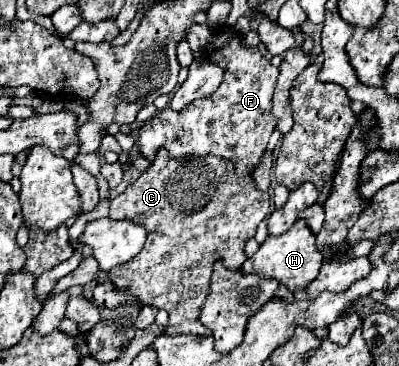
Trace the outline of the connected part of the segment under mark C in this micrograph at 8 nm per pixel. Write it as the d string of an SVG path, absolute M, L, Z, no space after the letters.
M157 153L155 161L141 173L141 177L129 185L119 197L115 197L111 201L111 211L109 211L109 217L111 219L131 219L143 227L147 227L147 241L145 241L145 247L141 249L139 255L135 255L129 263L125 265L117 265L109 271L109 279L117 285L117 287L123 287L125 291L129 291L131 295L135 295L137 299L141 299L143 305L151 305L155 309L165 309L169 313L169 323L167 323L167 329L165 333L193 333L193 335L211 335L211 331L199 321L199 311L201 311L201 303L205 301L205 295L209 293L209 277L211 277L211 267L217 259L222 259L224 265L231 270L238 270L243 263L245 263L245 243L250 238L254 237L257 229L257 225L267 217L269 213L269 193L267 191L259 191L255 181L253 181L253 175L245 175L245 177L237 177L235 175L235 165L229 163L229 161L223 161L215 155L207 155L207 157L197 157L197 155L191 155L191 157L185 157L185 159L175 159L171 157L169 153Z

